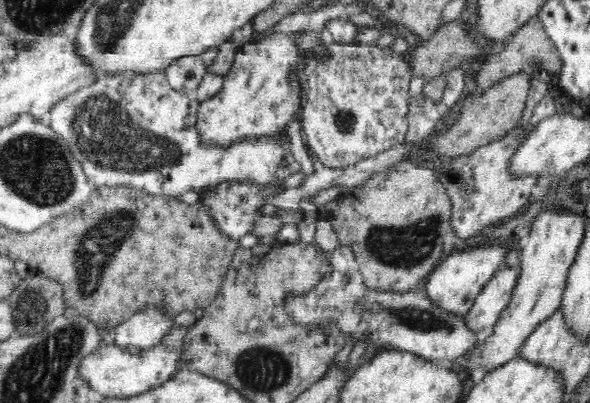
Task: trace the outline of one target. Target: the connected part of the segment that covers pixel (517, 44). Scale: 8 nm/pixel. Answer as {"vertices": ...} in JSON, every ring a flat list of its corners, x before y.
{"vertices":[[536,17,520,27,511,39,505,43,504,47,498,50,494,55,486,55,480,71,476,73,476,83,478,91,488,91,490,87,498,84,506,77,527,70,529,67,535,67,541,72,551,75,551,73,560,74,563,68,562,57,558,53,556,46,551,43,548,35,542,30,542,24]]}

